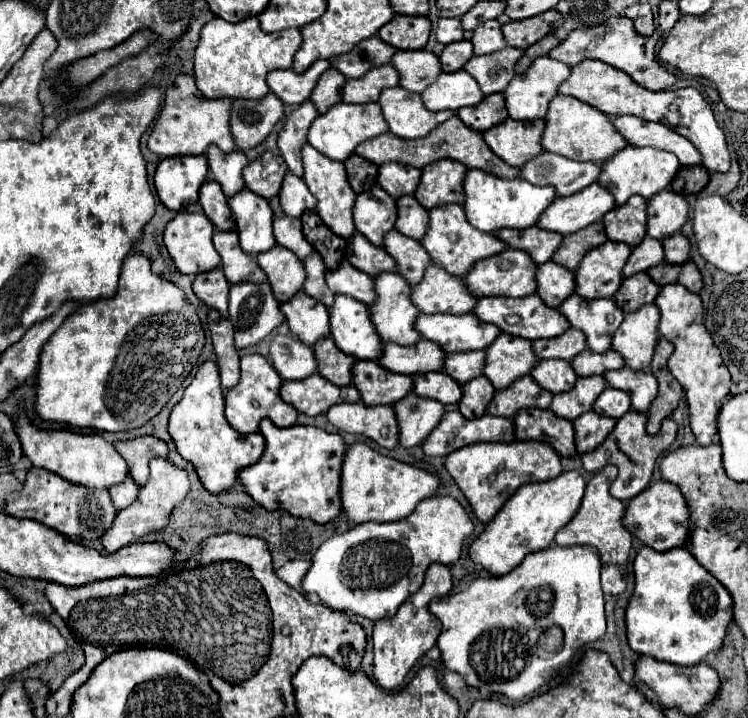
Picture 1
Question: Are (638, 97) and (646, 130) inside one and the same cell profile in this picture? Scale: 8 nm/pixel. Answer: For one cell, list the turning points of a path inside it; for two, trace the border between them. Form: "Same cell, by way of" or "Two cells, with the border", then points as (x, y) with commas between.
Two cells, with the border (610, 116), (633, 115), (646, 121), (667, 125), (670, 129), (689, 139), (694, 144), (694, 147), (702, 154), (703, 165)

